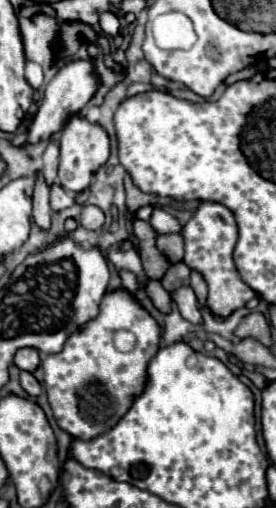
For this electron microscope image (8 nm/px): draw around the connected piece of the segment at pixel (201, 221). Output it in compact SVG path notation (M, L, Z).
M203 202L191 220L181 230L185 238L185 258L183 262L197 270L207 280L207 308L217 316L229 316L235 310L243 308L255 292L241 280L233 264L233 248L237 242L237 224L229 208L215 202Z

